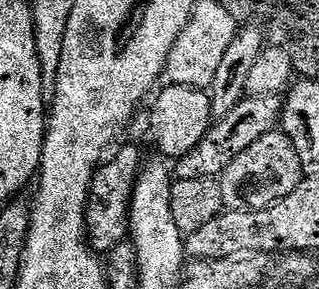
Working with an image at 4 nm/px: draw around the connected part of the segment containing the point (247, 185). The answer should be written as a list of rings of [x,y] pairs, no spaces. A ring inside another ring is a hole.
[[[274,131],[263,135],[263,139],[251,143],[247,151],[240,153],[225,168],[219,181],[219,188],[222,192],[222,202],[228,210],[261,209],[294,191],[302,178],[301,163],[292,144],[283,132]]]

